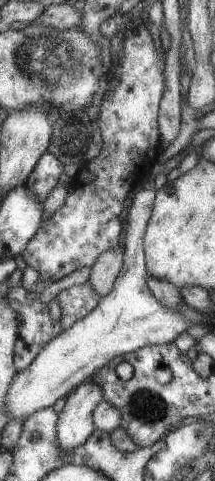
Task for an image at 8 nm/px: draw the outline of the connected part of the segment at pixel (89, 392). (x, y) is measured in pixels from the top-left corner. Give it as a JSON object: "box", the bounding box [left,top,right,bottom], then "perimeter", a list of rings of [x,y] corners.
{"box":[56,381,103,451],"perimeter":[[[92,381],[78,385],[65,397],[60,413],[56,415],[58,451],[73,451],[94,430],[92,411],[103,400],[100,387]]]}

